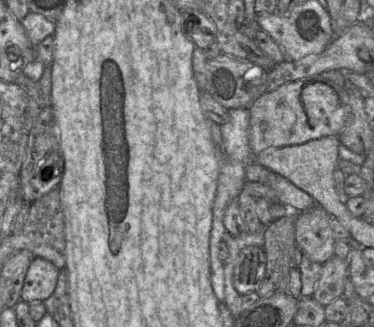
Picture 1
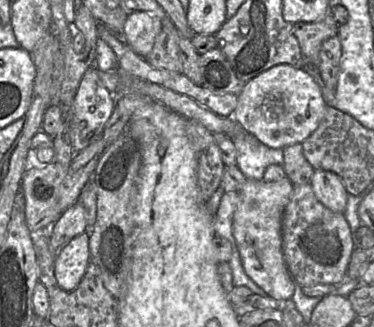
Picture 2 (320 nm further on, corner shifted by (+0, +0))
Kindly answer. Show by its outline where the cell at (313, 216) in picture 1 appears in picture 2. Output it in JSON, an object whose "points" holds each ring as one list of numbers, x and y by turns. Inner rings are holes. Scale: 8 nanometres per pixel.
{"points":[[315,170,310,184,316,198,325,207,333,212,345,212,348,192,336,173,328,170]]}

